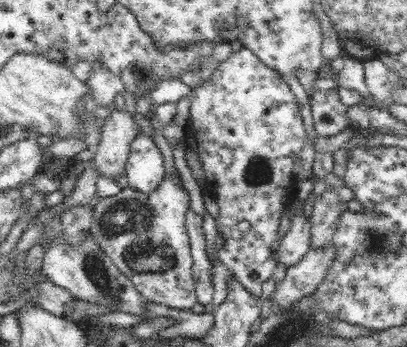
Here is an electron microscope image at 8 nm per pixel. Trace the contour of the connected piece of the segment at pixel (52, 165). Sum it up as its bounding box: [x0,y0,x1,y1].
[38,149,84,188]

